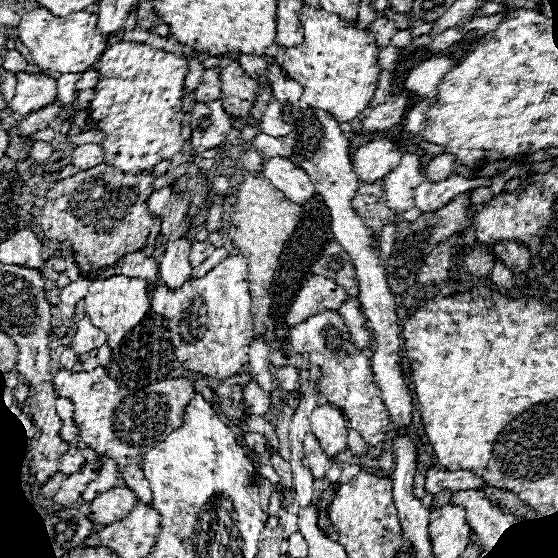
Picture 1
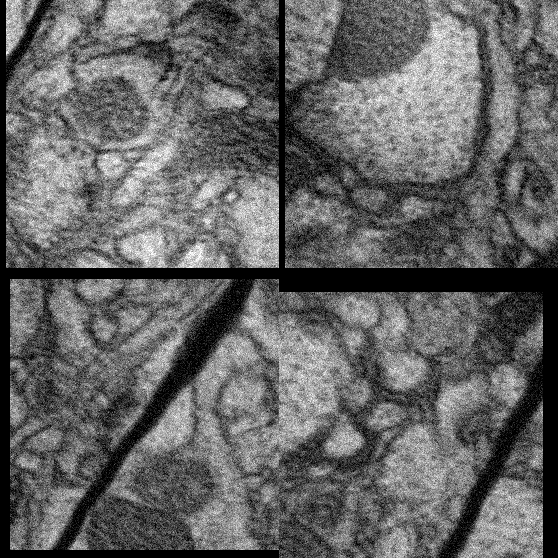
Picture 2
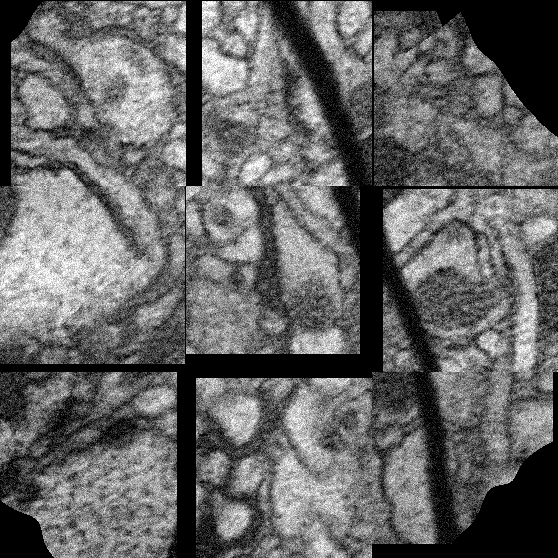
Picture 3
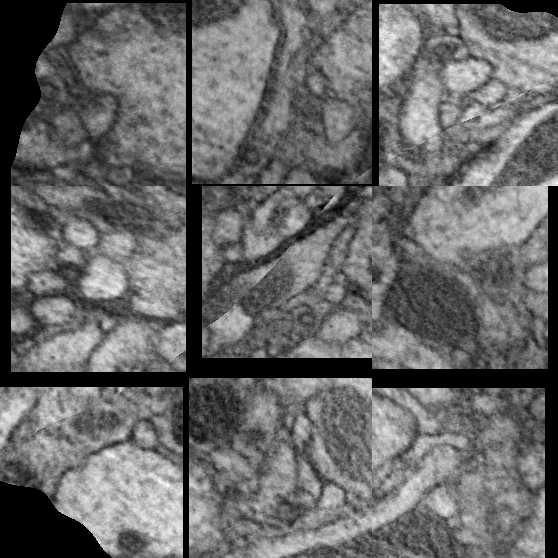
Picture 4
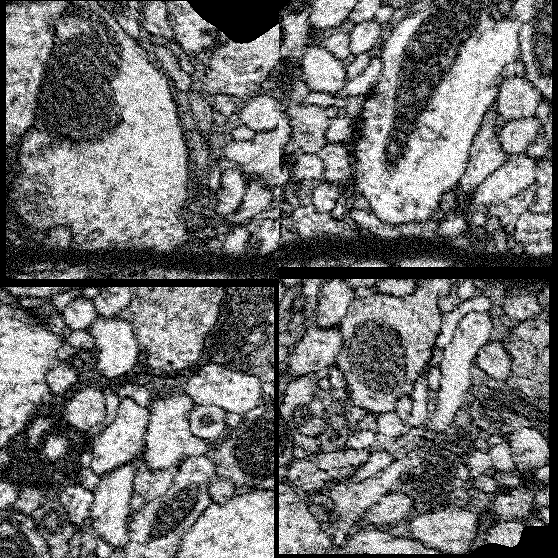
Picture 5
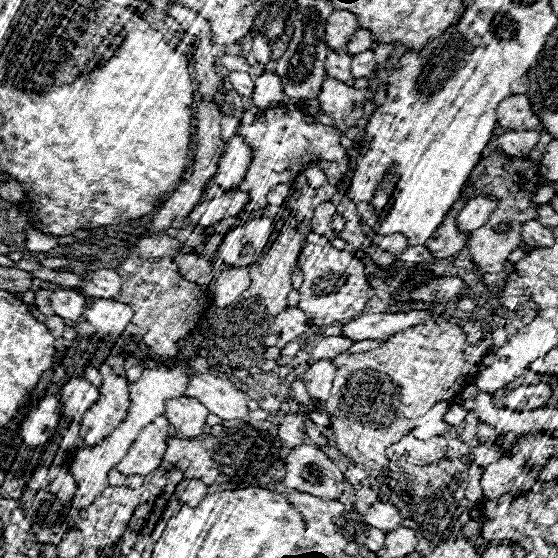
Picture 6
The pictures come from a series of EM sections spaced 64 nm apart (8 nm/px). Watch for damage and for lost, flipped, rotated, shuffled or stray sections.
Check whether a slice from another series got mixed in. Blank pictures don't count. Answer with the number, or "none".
none

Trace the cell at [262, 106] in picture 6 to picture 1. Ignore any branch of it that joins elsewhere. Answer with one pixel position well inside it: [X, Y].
[328, 426]

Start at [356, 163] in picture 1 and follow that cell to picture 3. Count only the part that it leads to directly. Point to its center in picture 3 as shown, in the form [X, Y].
[238, 416]

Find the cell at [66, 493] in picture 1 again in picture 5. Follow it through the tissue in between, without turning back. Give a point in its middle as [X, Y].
[519, 174]

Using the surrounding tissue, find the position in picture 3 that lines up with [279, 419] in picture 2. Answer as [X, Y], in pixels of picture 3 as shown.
[143, 525]

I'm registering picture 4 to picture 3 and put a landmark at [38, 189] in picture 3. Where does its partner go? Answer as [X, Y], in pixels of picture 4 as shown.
[248, 28]

